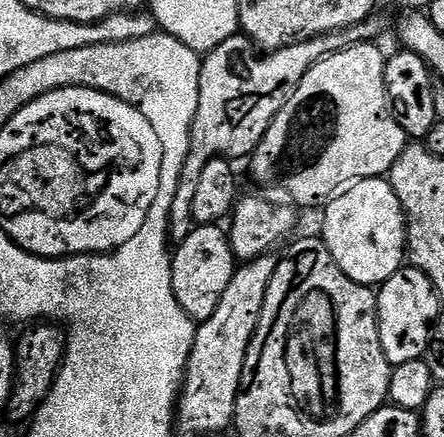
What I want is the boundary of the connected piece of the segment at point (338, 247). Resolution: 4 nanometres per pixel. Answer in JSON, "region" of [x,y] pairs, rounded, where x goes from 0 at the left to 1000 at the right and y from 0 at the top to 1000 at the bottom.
{"region":[[[869,407],[813,410],[788,421],[734,467],[732,481],[723,545],[741,579],[750,579],[750,597],[788,638],[842,659],[910,609],[917,506],[903,460]]]}

